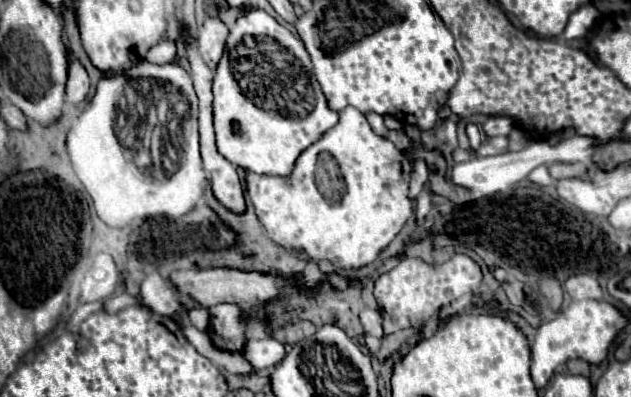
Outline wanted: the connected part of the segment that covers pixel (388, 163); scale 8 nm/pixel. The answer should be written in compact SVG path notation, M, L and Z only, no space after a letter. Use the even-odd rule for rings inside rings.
M347 106L339 114L335 128L323 134L319 142L309 146L295 162L295 168L289 178L247 174L247 194L255 206L255 214L263 224L267 238L277 246L283 246L293 252L305 252L311 260L329 260L337 268L357 270L371 264L381 250L401 232L403 224L413 216L415 202L409 200L409 176L411 160L393 146L387 138L377 136L365 114L357 108ZM321 170L337 170L337 188L331 192L321 184Z

